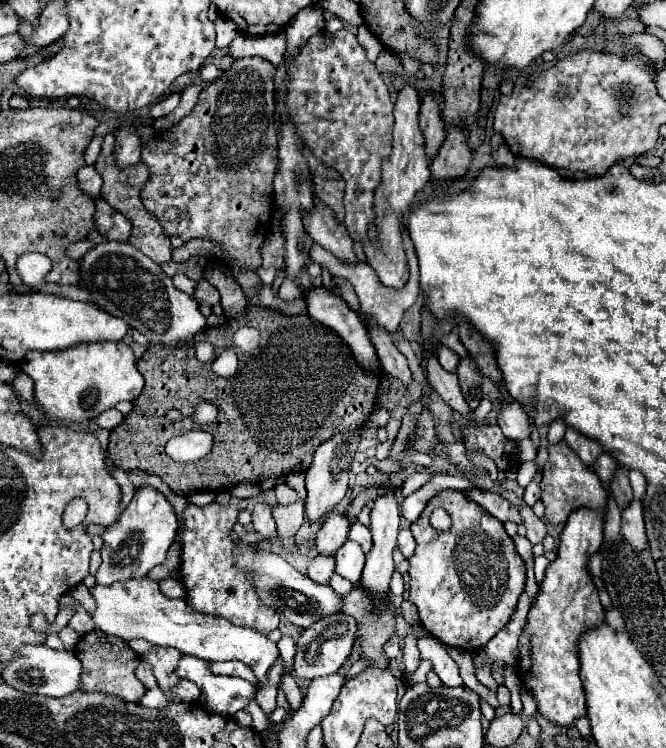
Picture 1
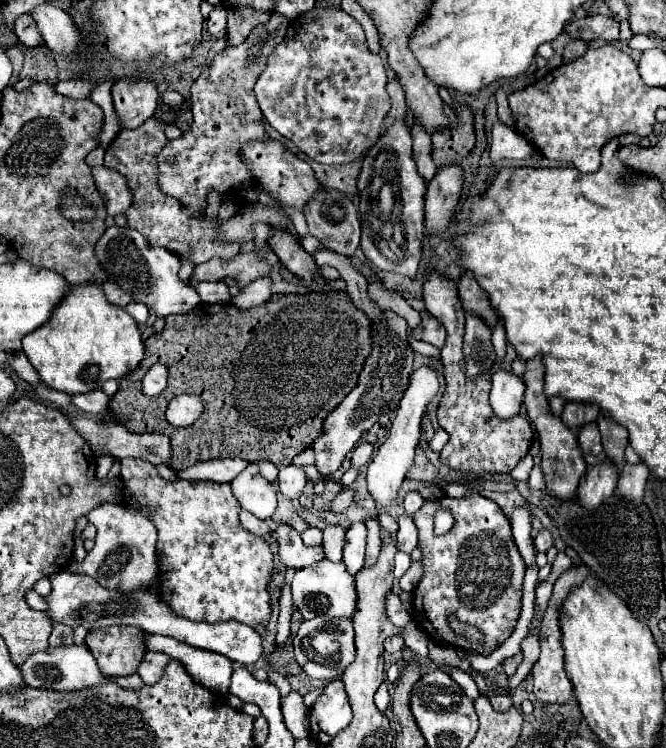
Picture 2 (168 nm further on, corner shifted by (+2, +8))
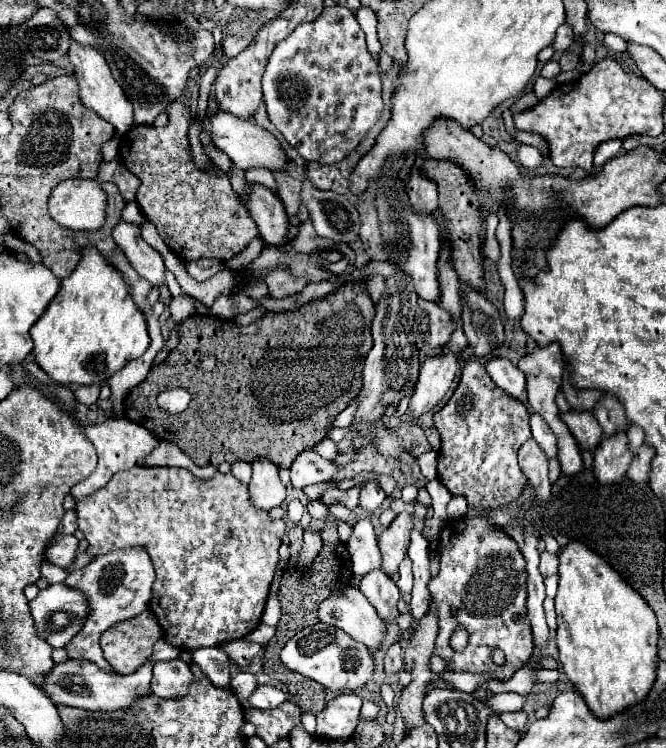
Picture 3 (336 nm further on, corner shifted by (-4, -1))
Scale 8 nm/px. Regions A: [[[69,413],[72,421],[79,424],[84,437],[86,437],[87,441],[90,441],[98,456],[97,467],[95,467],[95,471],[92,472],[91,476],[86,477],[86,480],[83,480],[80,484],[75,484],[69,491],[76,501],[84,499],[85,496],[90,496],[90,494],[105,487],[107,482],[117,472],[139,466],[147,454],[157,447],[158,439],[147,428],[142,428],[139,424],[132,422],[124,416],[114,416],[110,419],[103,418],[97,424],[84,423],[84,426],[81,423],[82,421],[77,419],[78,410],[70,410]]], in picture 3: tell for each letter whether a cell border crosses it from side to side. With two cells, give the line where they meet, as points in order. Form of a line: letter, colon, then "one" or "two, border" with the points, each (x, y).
A: one

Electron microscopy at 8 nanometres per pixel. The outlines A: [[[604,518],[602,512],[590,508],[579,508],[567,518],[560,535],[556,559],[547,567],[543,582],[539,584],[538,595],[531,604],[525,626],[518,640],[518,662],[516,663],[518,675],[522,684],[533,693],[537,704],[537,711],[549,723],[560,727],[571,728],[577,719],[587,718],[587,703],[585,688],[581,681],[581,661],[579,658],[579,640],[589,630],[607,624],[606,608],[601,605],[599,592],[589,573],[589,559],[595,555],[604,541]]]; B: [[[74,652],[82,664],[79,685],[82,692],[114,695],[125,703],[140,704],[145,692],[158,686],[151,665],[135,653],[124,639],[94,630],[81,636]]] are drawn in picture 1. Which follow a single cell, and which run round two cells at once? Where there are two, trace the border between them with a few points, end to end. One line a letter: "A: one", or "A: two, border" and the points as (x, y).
A: one
B: two, border (141, 658), (135, 667), (135, 676), (148, 689)

